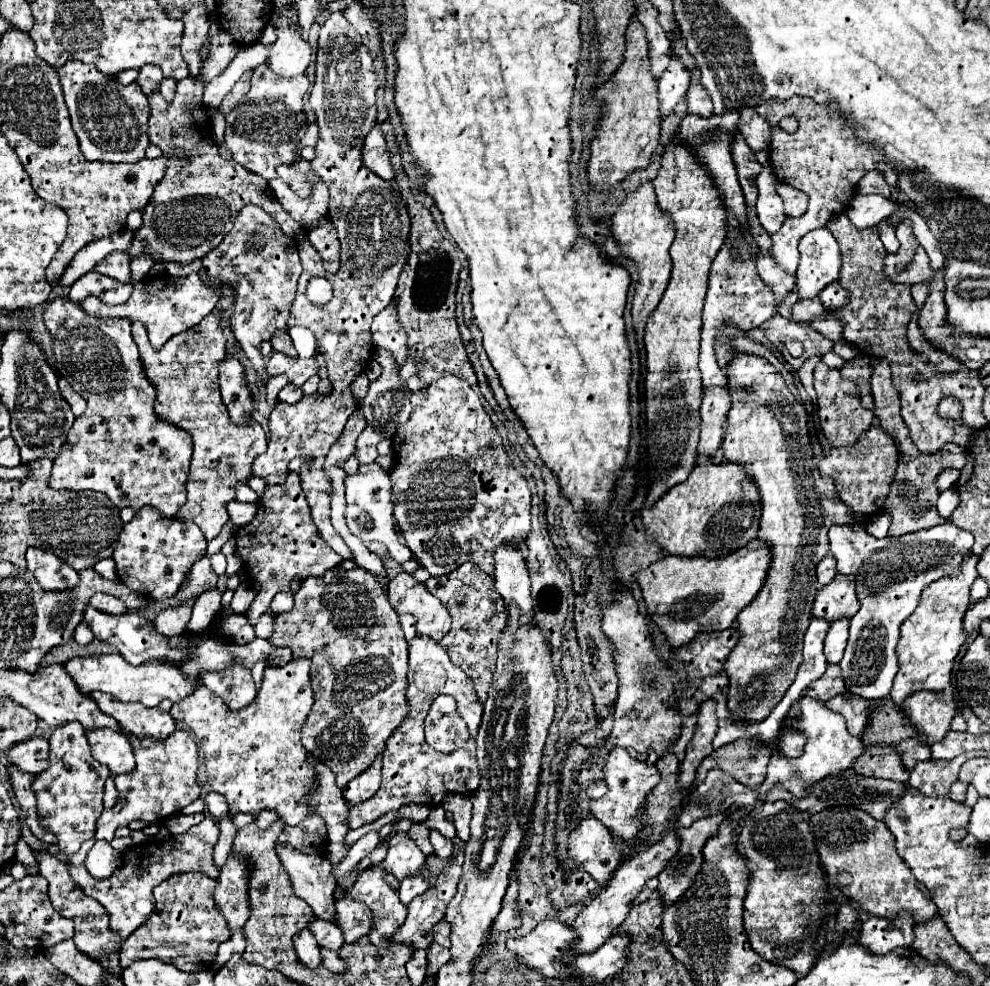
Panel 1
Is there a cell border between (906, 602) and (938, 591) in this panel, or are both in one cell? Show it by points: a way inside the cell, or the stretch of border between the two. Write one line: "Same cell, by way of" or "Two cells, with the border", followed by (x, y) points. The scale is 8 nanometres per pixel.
Two cells, with the border (894, 681), (899, 671), (896, 647), (900, 640), (901, 624), (916, 610), (922, 591), (930, 583), (942, 577), (957, 575), (965, 554), (971, 552)

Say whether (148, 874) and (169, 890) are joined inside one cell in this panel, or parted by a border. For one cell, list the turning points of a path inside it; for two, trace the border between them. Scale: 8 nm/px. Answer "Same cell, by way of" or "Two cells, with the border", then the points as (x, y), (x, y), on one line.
Two cells, with the border (146, 922), (155, 909), (154, 887), (157, 887), (160, 883), (166, 881), (167, 878), (178, 873), (200, 872), (205, 874)

